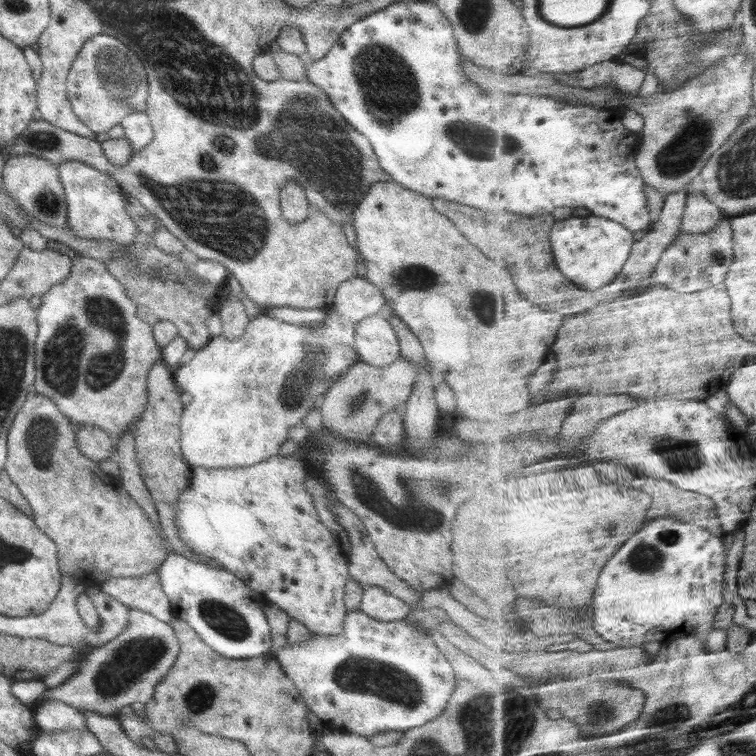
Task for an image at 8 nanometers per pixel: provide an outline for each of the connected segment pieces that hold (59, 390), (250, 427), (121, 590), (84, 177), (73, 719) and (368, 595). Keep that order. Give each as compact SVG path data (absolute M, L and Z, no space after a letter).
M80 255L71 259L70 276L42 296L42 304L38 307L34 387L38 393L56 403L75 429L85 424L97 426L108 434L116 447L122 433L130 427L135 428L135 422L142 418L148 402L148 373L156 361L162 362L161 348L153 337L152 325L137 317L136 303L127 295L124 285L108 272L103 262Z
M364 276L352 277L340 283L335 294L335 300L331 306L325 308L327 315L323 323L319 327L305 327L295 324L290 324L281 320L276 320L268 316L265 312L254 316L249 320L248 326L244 334L236 340L228 340L224 335L212 336L211 339L204 345L204 348L195 351L192 360L181 365L173 372L174 384L181 391L179 402L183 404L183 413L180 417L180 448L182 454L187 460L190 467L201 468L237 468L250 467L260 462L264 462L270 457L276 456L280 447L288 440L288 432L290 429L303 422L308 411L315 406L319 398L323 398L328 389L335 383L340 375L343 375L353 364L360 362L359 354L356 350L356 323L363 318L372 316L373 314L383 314L386 308L384 295L379 288L372 286Z
M158 572L144 577L107 578L99 588L127 607L147 612L162 622L169 623L175 618L169 598L159 582Z
M69 160L57 167L66 196L67 224L74 231L74 235L87 240L113 240L117 244L134 243L138 234L136 223L128 214L126 194L111 176L79 160Z
M57 700L44 701L33 707L35 725L44 732L88 730L82 711Z
M364 586L359 610L370 618L392 622L406 618L413 608L379 586Z

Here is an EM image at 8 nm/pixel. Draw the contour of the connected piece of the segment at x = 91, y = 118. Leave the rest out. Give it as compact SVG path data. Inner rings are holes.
M108 35L86 40L68 71L66 87L74 114L95 133L108 132L130 113L144 111L149 96L148 76L132 48Z

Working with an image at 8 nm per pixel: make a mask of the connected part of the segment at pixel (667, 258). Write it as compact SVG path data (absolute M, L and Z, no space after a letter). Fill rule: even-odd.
M724 219L707 233L680 233L677 241L664 253L650 281L645 282L643 290L664 285L681 293L691 293L726 283L736 260L734 236L735 228L731 219Z

